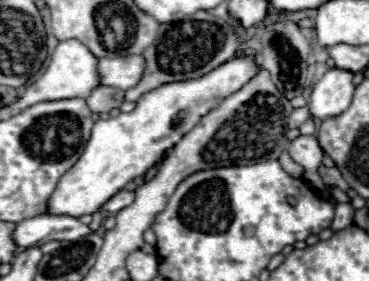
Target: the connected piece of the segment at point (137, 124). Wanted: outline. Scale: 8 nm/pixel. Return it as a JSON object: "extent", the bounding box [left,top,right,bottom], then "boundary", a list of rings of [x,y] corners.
{"extent":[49,54,259,218],"boundary":[[[237,54],[233,60],[227,60],[205,76],[167,82],[149,90],[137,100],[135,110],[127,114],[121,112],[119,116],[111,116],[107,120],[99,118],[93,124],[91,138],[83,156],[71,170],[61,176],[53,196],[49,198],[49,212],[67,214],[73,218],[97,212],[133,178],[147,174],[149,168],[159,164],[163,154],[171,150],[189,130],[193,130],[205,114],[209,114],[229,94],[247,84],[257,72],[259,66],[255,64],[255,54]]]}

